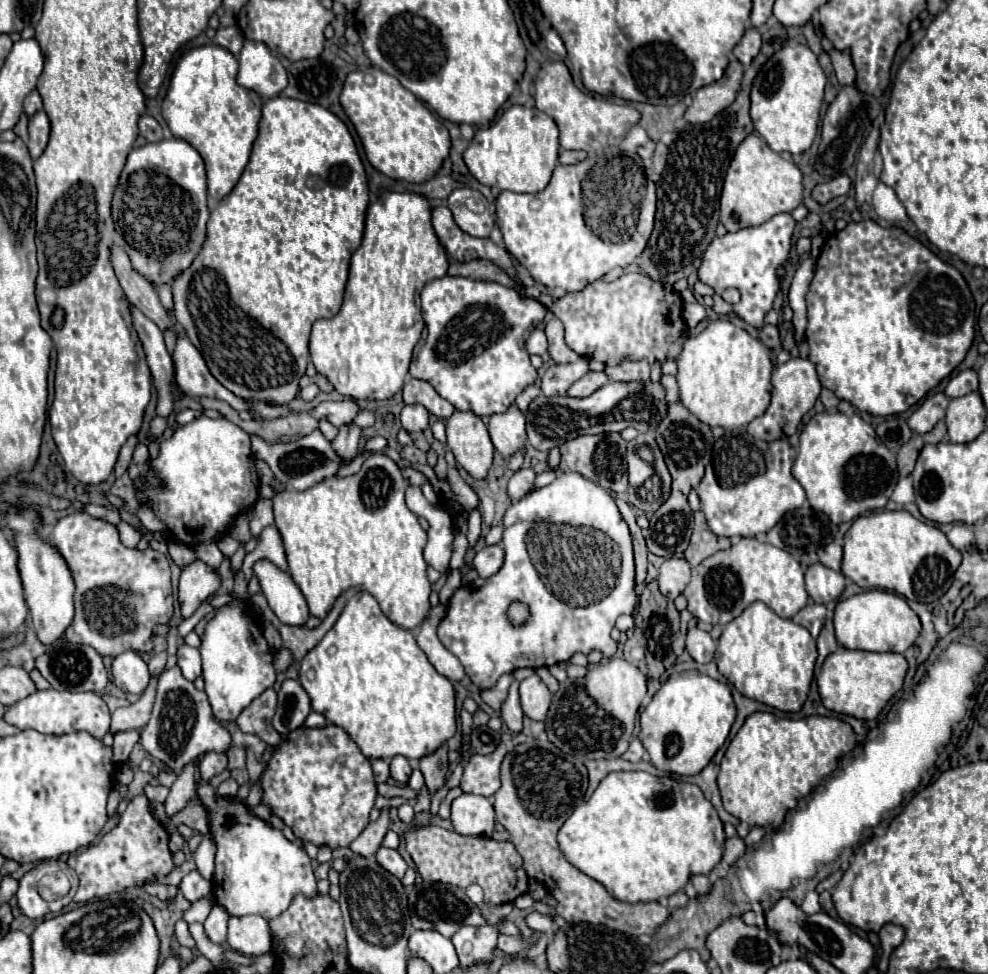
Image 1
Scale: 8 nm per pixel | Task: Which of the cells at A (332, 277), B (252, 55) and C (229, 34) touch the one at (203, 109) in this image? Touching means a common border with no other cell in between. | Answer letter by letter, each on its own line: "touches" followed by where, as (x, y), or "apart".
A: touches (249, 155)
B: touches (243, 86)
C: touches (225, 48)

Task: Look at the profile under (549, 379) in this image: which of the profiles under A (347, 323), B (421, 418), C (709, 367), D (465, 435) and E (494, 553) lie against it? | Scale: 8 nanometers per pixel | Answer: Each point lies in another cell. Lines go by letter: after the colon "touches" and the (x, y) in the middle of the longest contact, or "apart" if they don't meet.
A: apart
B: apart
C: apart
D: apart
E: apart

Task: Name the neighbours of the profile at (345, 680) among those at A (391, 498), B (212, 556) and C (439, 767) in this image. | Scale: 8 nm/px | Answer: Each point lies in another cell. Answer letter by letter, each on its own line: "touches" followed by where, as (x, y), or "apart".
A: touches (383, 611)
B: apart
C: touches (432, 752)

